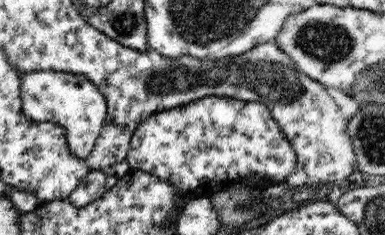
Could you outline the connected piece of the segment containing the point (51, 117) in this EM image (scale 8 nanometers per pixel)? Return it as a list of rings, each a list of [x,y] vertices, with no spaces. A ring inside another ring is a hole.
[[[40,70],[21,75],[20,87],[23,115],[35,123],[54,123],[63,127],[71,155],[86,160],[108,112],[107,100],[97,85],[82,74]]]

